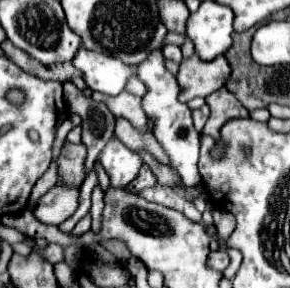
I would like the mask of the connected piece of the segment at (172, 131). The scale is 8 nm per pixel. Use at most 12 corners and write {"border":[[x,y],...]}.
{"border":[[155,51],[137,67],[153,135],[185,187],[201,181],[199,133]]}

